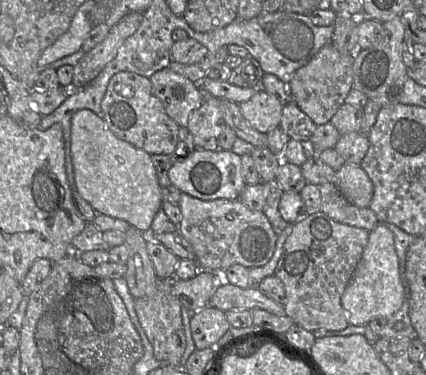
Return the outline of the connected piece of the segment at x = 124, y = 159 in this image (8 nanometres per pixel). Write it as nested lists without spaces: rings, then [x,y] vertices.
[[[81,109],[72,116],[71,158],[77,192],[91,205],[95,213],[121,219],[143,234],[150,233],[151,223],[163,202],[150,154],[118,138],[101,116],[89,109]]]

